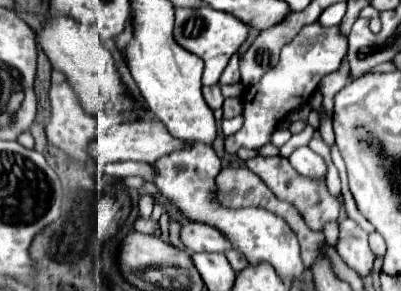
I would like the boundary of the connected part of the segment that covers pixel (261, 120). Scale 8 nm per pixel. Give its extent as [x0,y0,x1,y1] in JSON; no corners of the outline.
[224,22,348,154]

